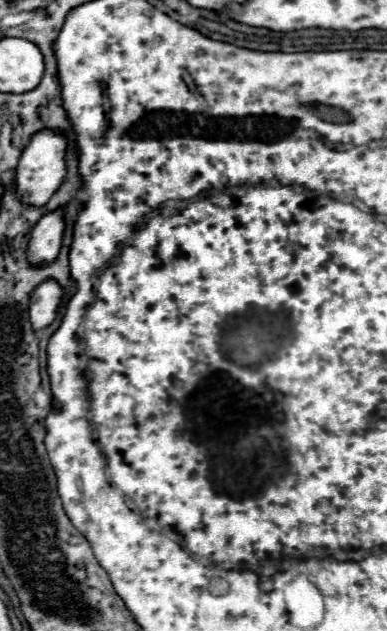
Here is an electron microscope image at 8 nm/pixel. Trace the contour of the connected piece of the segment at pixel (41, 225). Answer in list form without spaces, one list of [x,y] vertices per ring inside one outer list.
[[[63,207],[47,211],[35,225],[31,233],[29,251],[27,251],[27,257],[33,265],[49,263],[57,257],[63,243],[63,233],[65,233],[63,213],[65,213]]]

